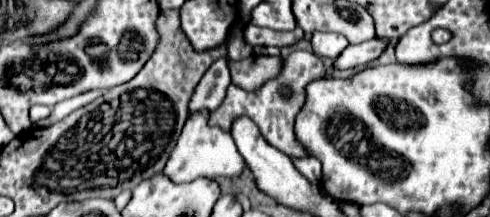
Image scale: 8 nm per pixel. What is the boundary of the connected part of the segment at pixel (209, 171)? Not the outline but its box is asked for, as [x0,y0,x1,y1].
[162,111,244,183]

